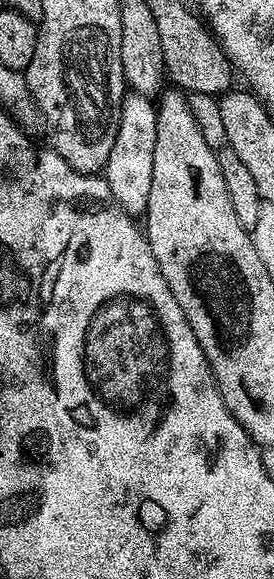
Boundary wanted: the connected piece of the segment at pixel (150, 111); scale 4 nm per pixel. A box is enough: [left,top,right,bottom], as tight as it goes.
[104,91,157,215]

